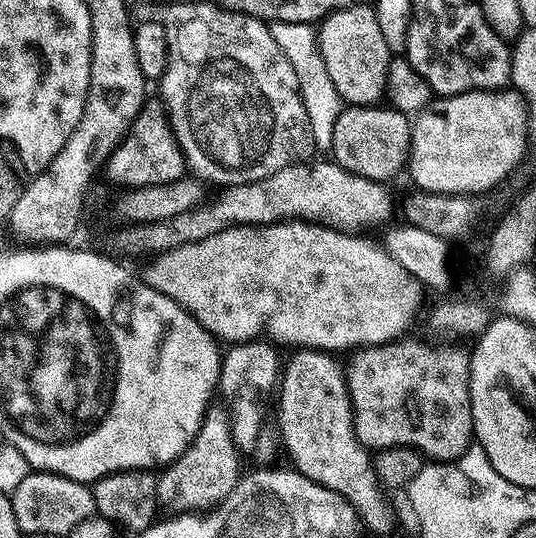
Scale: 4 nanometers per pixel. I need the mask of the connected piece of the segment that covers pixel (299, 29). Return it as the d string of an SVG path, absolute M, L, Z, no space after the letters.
M273 21L268 24L271 37L279 44L288 62L295 70L297 82L300 84L301 98L307 111L308 123L312 129L314 144L318 147L330 148L333 143L334 123L345 108L344 101L335 89L331 77L327 74L323 63L319 39L316 30L307 24L283 23Z

